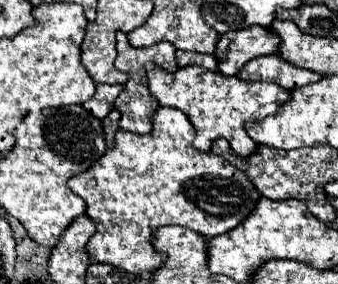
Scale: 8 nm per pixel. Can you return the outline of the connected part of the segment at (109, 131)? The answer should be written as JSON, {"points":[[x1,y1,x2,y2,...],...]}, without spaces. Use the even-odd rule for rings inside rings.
{"points":[[112,110,106,120,102,120,102,128,104,128,104,140,106,140,106,146,112,148,114,146,114,132,118,130,118,120,120,120,120,114,116,114,116,110]]}

